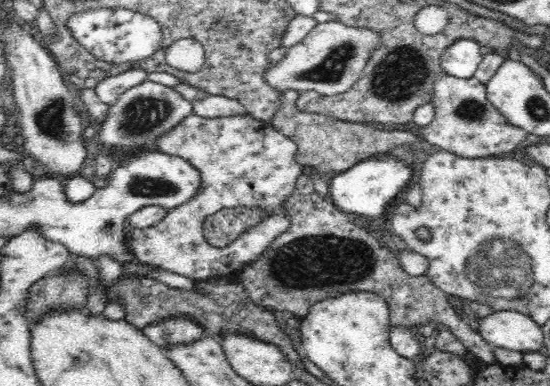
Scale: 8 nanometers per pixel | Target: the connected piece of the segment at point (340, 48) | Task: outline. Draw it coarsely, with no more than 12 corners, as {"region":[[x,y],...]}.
{"region":[[317,23],[272,64],[280,93],[348,92],[380,34]]}

